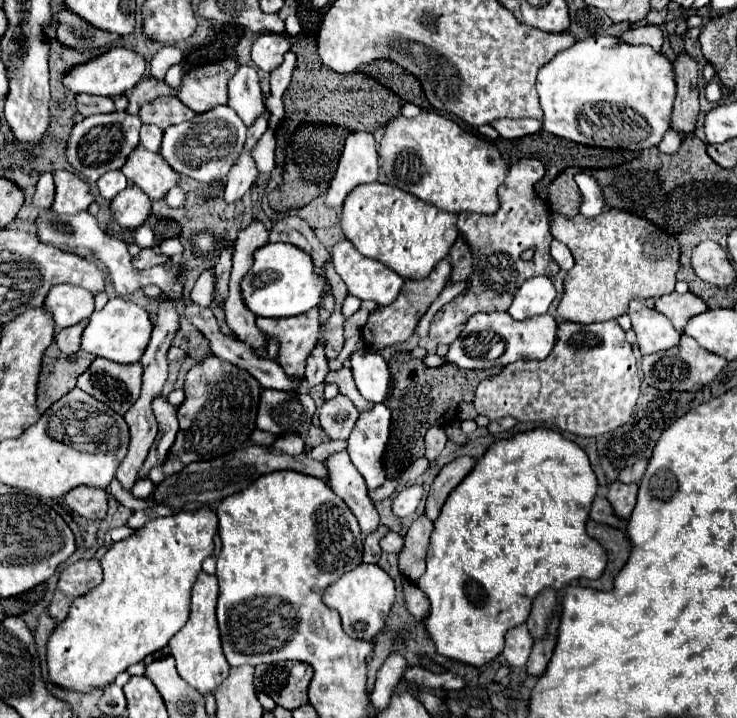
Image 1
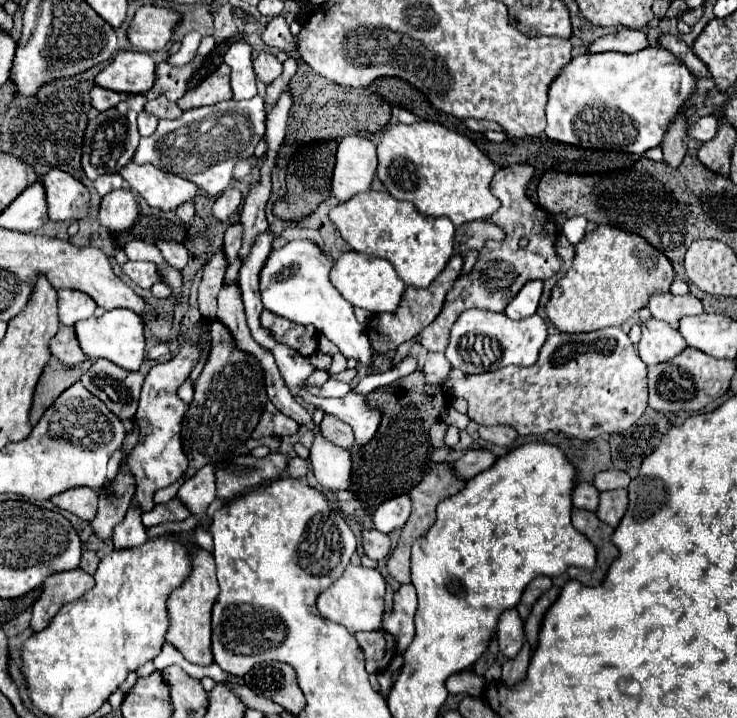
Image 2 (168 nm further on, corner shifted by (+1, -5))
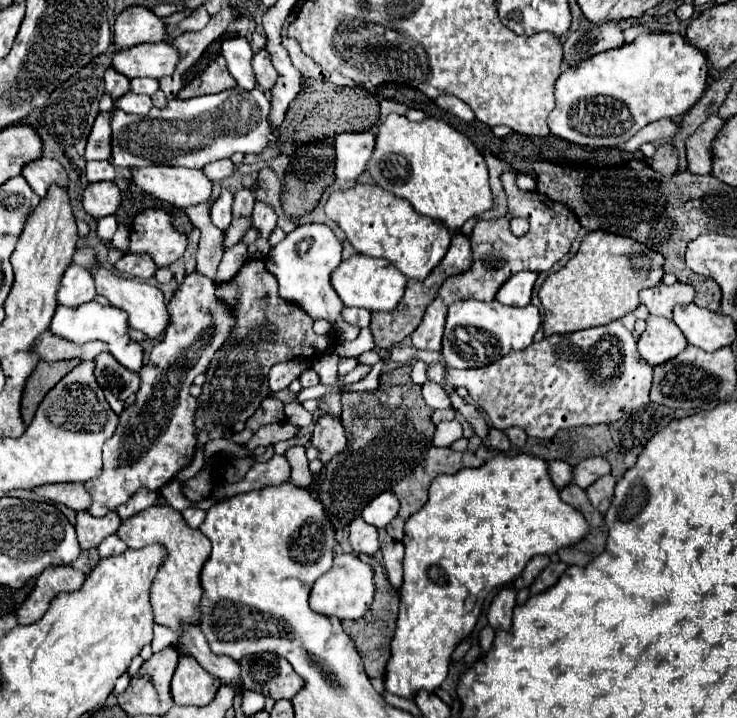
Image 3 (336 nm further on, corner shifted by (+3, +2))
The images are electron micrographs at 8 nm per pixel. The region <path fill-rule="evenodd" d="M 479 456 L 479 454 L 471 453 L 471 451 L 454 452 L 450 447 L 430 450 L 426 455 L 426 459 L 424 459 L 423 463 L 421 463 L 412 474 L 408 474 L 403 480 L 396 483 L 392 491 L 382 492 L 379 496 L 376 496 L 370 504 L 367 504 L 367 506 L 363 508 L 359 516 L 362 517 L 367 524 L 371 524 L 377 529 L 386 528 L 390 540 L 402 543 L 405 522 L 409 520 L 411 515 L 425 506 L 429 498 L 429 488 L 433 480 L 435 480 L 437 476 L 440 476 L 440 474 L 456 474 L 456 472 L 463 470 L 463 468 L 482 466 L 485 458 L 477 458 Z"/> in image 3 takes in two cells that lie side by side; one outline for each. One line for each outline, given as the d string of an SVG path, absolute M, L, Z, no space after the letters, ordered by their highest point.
M450 447L437 448L428 451L423 463L421 463L412 474L405 476L403 480L400 480L399 483L396 483L392 488L393 494L395 494L396 498L399 500L400 510L396 518L386 526L386 531L387 534L389 534L390 540L402 543L405 522L409 520L411 515L425 506L425 503L427 503L429 498L429 488L437 476L440 476L440 474L456 474L456 472L463 470L463 468L482 466L485 458L477 458L479 456L479 454L471 453L471 451L454 452Z
M393 491L382 492L363 508L360 517L377 529L386 528L399 514L400 503Z

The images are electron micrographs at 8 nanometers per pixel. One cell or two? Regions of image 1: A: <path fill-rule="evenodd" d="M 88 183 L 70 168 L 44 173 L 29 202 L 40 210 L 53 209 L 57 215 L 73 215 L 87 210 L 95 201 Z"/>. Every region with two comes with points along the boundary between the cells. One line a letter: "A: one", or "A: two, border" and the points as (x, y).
A: two, border (53, 173), (55, 191), (51, 208)

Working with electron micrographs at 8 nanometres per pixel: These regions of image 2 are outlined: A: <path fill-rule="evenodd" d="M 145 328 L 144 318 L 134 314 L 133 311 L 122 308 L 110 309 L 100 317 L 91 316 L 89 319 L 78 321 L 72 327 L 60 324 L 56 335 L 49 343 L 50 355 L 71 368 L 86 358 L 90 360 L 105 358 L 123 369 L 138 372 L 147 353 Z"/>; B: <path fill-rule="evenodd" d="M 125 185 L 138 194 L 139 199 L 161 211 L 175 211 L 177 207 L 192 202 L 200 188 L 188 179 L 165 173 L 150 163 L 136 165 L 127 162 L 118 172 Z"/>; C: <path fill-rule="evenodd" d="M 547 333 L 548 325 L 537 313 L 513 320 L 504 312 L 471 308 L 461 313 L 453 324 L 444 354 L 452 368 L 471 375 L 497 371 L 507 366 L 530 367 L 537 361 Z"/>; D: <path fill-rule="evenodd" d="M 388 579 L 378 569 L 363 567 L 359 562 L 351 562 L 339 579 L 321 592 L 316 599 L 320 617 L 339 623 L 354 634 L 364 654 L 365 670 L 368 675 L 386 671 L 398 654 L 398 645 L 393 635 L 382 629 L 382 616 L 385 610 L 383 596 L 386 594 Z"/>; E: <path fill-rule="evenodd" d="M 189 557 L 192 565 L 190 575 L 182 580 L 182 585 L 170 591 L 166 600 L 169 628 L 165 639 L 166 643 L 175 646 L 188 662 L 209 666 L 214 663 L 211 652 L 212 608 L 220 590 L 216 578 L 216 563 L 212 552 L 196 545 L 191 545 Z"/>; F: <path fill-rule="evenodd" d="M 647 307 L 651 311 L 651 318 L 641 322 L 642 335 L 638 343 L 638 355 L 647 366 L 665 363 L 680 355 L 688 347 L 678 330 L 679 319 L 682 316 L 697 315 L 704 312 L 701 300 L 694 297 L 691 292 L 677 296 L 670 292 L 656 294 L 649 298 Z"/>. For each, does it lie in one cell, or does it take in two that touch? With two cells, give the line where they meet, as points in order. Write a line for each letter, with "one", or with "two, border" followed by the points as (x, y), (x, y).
A: two, border (73, 326), (73, 334), (76, 337), (78, 346), (86, 357)
B: one
C: one
D: two, border (381, 629), (367, 631), (354, 634)
E: one
F: two, border (651, 318), (664, 320), (677, 329)

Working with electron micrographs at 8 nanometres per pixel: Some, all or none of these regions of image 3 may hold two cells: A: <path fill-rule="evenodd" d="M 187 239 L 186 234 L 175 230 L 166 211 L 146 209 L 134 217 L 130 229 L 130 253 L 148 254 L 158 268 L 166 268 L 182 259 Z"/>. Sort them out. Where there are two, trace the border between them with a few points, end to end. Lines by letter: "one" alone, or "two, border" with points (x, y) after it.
A: one

